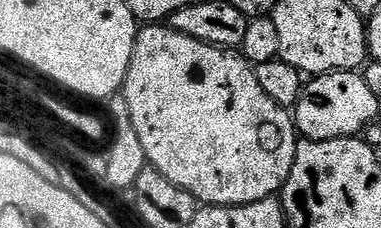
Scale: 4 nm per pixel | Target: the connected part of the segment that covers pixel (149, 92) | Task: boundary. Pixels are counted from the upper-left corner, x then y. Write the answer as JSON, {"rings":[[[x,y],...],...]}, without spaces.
{"rings":[[[168,24],[143,25],[132,52],[124,97],[147,163],[164,172],[172,184],[192,192],[199,203],[243,206],[273,198],[288,180],[288,172],[292,172],[300,135],[294,129],[291,111],[264,93],[254,75],[254,66],[233,49],[210,46],[176,32]]]}

